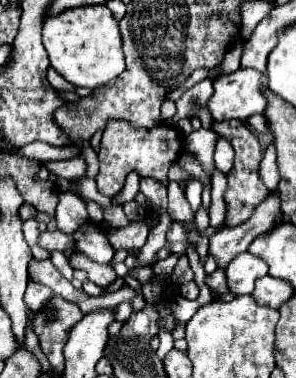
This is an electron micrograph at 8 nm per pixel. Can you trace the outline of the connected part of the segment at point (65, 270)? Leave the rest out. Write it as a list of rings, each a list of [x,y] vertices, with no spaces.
[[[59,251],[50,252],[51,261],[60,274],[67,280],[72,281],[74,269],[69,263],[69,259]]]

